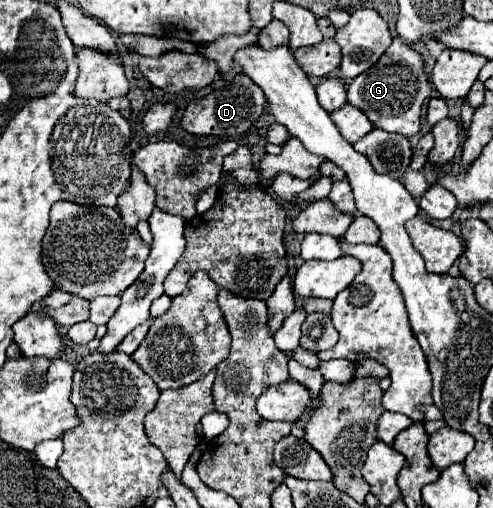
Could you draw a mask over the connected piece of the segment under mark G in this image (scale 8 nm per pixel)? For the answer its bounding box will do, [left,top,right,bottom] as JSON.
[348,37,432,137]

